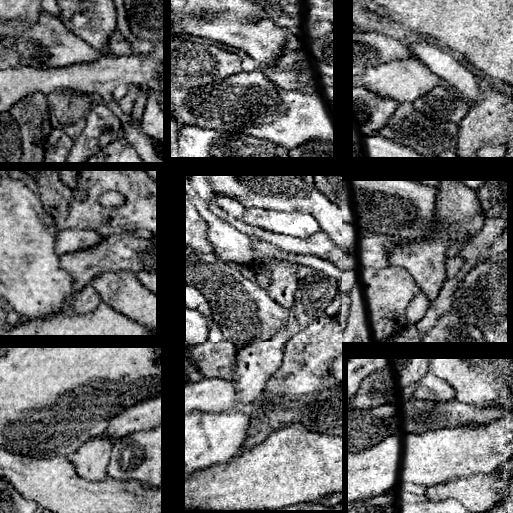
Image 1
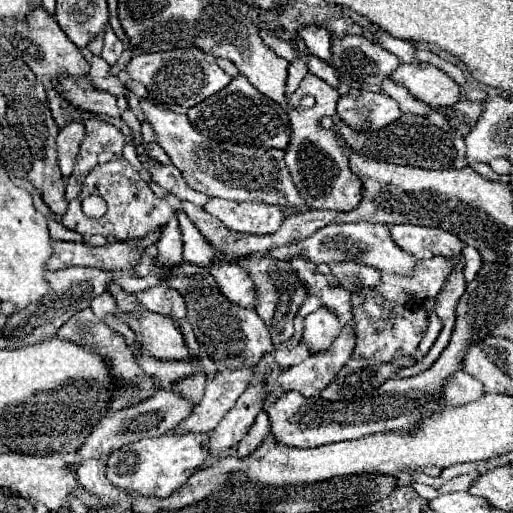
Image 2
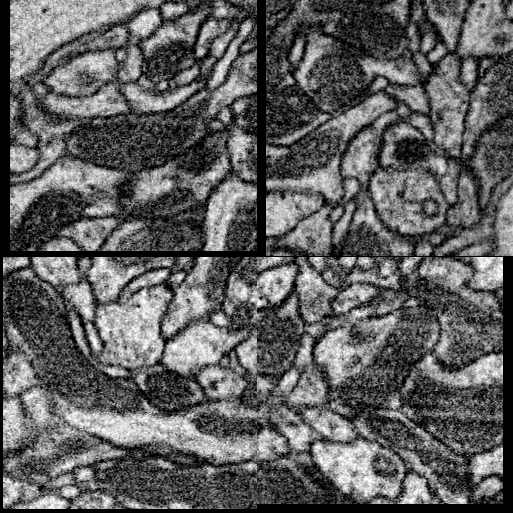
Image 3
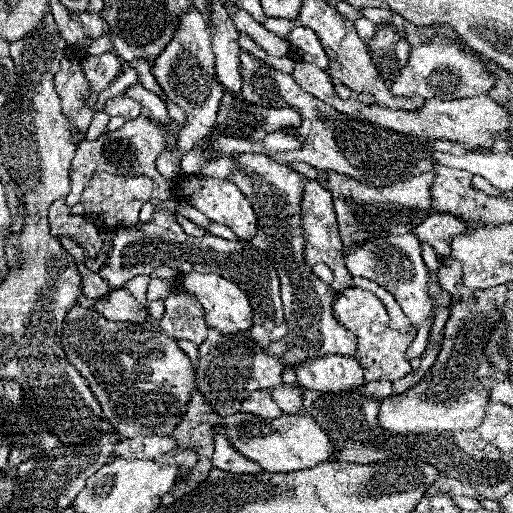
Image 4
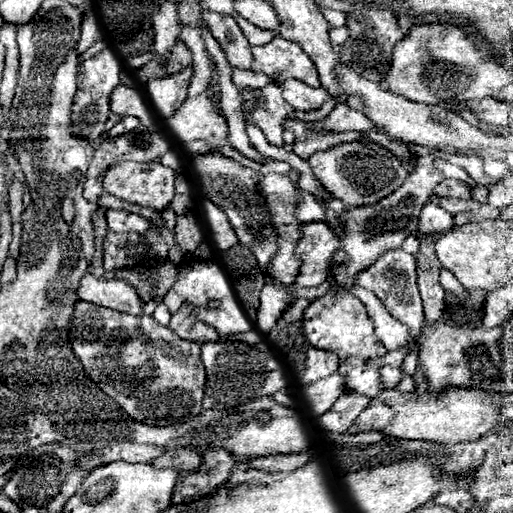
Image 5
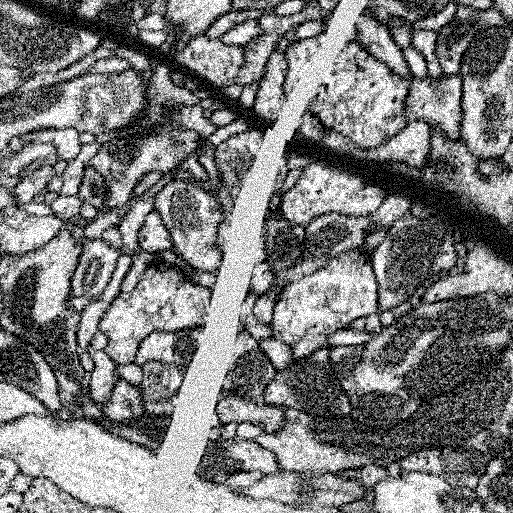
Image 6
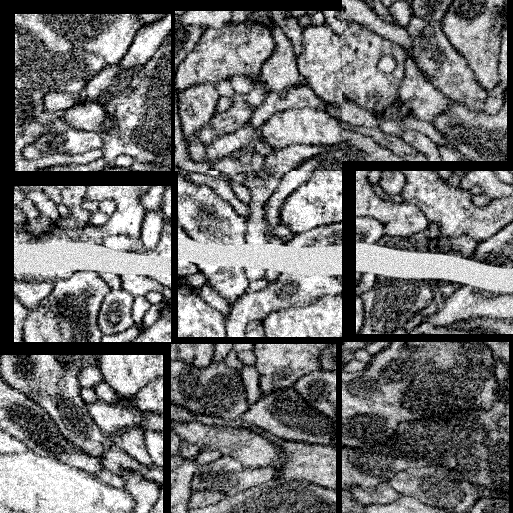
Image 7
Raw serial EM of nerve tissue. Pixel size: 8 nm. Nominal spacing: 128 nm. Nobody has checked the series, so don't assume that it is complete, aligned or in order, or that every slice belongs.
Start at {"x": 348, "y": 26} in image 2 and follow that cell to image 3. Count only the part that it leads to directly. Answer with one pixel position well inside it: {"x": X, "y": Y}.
{"x": 171, "y": 10}

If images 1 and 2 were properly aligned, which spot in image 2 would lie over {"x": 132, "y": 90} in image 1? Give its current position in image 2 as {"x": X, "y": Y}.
{"x": 131, "y": 101}

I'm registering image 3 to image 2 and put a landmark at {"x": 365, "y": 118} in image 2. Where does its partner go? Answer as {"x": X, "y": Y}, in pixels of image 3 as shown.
{"x": 156, "y": 112}

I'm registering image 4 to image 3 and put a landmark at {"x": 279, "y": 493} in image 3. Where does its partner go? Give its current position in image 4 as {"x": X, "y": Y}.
{"x": 222, "y": 502}

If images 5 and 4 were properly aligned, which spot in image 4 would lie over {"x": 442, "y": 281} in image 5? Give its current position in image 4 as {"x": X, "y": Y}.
{"x": 451, "y": 276}

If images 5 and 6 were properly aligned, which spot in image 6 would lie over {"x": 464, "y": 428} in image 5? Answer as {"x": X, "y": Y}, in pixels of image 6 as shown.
{"x": 28, "y": 408}

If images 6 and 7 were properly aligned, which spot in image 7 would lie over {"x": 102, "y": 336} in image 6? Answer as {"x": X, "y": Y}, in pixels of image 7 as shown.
{"x": 105, "y": 375}

